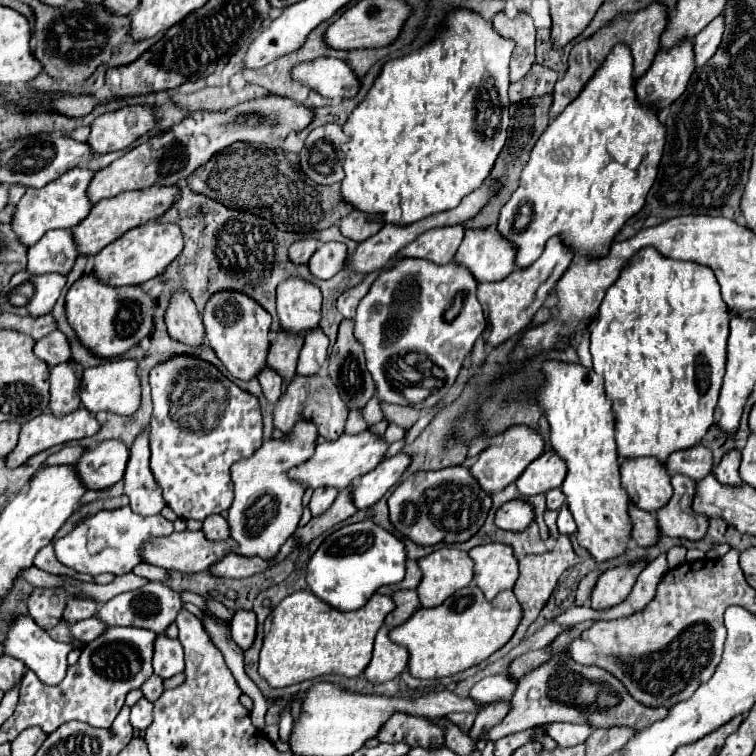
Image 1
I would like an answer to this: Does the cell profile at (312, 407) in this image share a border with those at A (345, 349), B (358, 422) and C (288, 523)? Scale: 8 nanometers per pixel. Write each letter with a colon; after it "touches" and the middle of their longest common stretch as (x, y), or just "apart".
A: touches (337, 390)
B: touches (346, 419)
C: touches (305, 419)

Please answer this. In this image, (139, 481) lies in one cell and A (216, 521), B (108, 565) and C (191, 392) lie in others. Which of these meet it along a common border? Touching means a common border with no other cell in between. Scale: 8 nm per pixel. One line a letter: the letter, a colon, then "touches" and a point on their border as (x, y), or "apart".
A: apart
B: touches (140, 513)
C: touches (151, 470)

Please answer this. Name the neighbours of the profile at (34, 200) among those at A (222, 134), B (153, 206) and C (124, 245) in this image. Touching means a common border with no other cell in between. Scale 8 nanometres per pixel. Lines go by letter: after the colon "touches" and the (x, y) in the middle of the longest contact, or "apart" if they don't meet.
A: touches (86, 189)
B: touches (83, 218)
C: apart

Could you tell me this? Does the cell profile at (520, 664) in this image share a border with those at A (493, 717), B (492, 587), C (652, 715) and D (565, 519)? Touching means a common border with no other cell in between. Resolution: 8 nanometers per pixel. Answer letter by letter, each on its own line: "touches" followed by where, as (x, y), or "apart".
A: apart
B: apart
C: touches (538, 665)
D: apart

